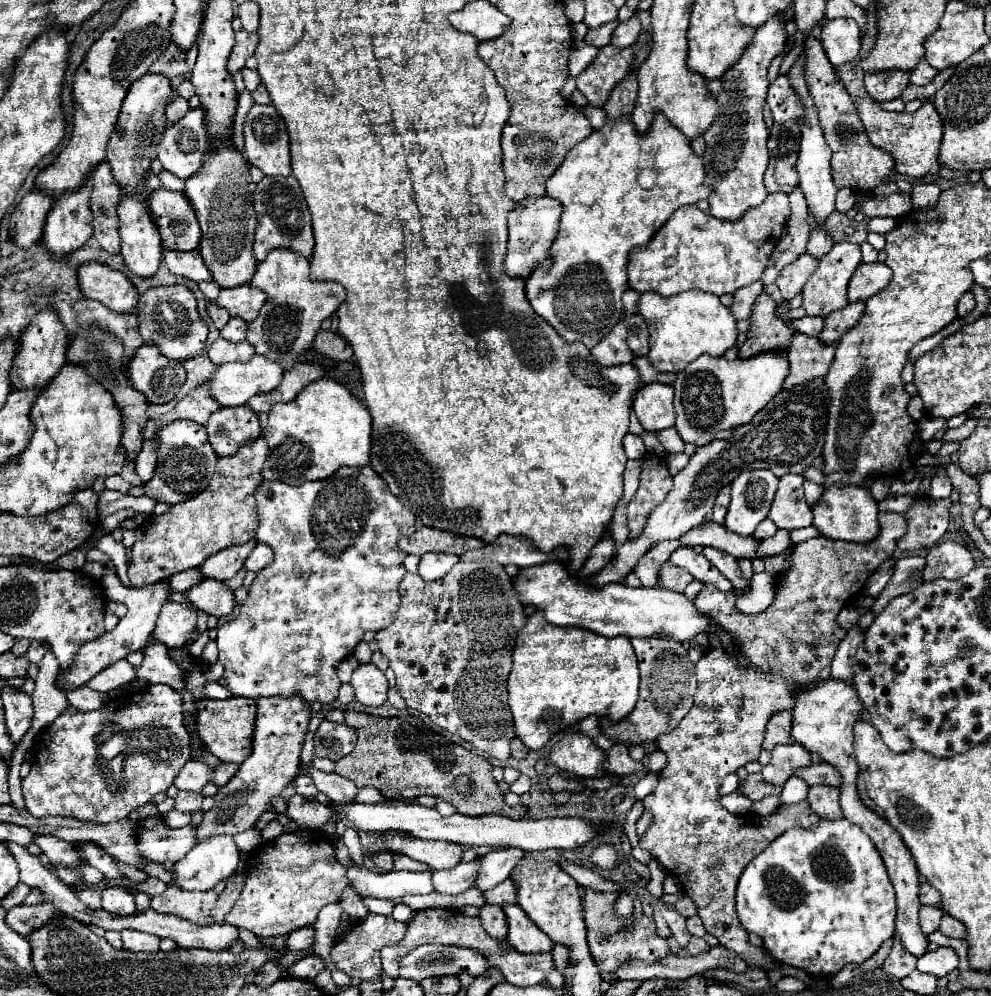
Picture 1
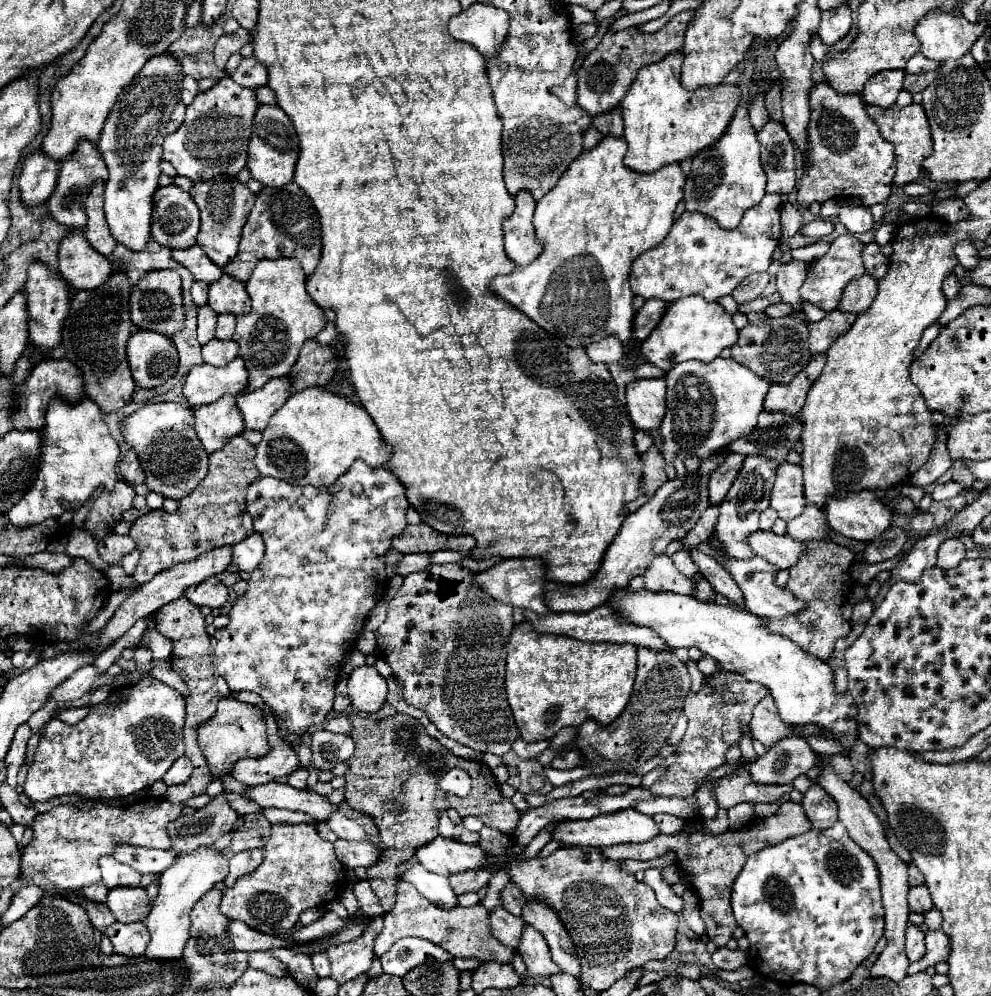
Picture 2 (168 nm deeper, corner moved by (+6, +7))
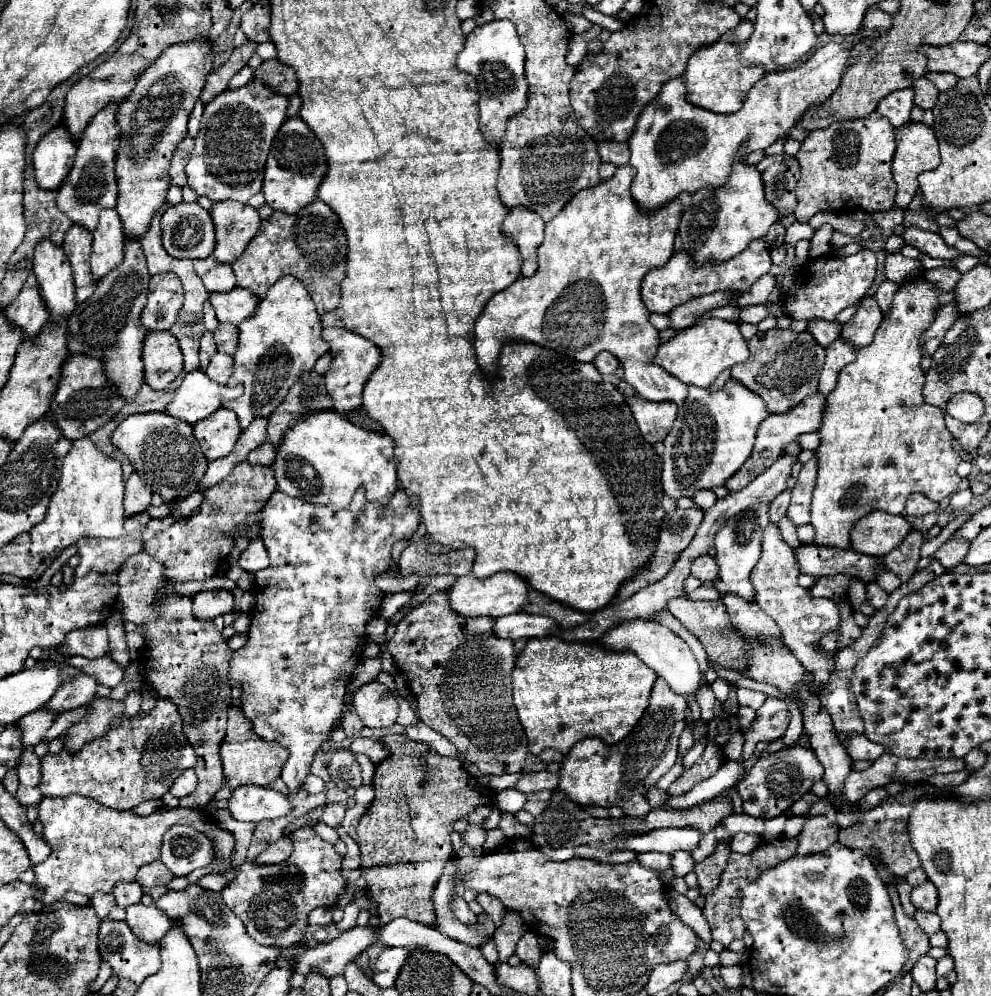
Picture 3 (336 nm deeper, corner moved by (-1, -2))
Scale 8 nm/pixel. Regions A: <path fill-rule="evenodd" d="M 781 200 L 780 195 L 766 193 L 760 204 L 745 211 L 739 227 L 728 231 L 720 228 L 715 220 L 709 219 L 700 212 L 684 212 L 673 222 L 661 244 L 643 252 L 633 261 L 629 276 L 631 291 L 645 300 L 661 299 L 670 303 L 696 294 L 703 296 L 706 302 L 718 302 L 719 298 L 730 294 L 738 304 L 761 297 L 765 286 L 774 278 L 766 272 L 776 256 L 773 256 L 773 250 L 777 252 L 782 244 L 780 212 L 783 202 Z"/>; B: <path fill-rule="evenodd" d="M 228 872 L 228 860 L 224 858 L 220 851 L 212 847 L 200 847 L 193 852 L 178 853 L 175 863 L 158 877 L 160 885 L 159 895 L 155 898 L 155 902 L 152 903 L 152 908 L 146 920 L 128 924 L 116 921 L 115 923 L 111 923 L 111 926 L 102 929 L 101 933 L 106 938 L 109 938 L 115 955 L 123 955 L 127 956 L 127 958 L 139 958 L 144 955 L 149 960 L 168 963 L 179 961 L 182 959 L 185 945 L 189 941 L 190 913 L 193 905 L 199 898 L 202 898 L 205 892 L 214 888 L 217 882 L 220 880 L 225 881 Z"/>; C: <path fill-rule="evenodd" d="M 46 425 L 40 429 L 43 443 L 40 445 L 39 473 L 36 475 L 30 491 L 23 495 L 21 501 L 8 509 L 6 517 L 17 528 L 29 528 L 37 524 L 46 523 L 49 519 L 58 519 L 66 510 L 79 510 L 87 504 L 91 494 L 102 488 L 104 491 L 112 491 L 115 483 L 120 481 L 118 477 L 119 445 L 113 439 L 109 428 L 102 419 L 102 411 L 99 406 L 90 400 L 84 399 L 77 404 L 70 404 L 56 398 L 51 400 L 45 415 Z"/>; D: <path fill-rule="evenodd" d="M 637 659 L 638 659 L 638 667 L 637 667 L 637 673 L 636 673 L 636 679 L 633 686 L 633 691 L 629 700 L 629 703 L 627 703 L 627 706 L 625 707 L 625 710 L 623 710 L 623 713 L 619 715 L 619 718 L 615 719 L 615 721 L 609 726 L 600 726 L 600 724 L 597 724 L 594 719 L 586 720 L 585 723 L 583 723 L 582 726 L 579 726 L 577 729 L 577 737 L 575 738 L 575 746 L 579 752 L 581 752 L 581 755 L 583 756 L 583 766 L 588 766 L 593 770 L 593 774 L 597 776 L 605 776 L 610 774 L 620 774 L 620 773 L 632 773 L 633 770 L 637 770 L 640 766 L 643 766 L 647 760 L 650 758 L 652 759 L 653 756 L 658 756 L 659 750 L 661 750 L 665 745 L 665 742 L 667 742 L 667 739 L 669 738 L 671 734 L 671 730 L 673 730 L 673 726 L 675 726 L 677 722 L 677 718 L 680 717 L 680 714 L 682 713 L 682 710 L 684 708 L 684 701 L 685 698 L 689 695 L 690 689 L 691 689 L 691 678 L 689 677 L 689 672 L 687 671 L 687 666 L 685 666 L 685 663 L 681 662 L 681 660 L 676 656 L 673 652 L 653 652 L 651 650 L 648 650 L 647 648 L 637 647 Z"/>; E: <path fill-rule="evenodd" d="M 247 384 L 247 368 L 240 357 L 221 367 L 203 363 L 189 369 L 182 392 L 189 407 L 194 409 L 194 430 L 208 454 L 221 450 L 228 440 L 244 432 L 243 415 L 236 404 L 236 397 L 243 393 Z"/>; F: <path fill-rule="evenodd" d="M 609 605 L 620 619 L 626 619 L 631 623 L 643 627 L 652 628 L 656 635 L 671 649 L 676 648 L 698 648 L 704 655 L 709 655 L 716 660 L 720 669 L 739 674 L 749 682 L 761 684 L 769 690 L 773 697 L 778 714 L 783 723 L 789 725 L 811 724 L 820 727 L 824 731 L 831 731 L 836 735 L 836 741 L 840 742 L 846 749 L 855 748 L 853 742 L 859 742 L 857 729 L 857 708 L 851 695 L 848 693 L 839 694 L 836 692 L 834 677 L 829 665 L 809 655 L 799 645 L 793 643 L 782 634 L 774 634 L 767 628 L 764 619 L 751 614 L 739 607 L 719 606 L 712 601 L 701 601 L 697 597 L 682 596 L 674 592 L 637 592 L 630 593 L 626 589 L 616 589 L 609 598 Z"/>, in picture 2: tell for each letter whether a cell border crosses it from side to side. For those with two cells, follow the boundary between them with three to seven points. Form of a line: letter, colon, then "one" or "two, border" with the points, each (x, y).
A: two, border (765, 271), (749, 273), (732, 290), (732, 294)
B: two, border (144, 921), (149, 935), (144, 954)
C: one
D: one
E: two, border (235, 397), (225, 394), (211, 403), (199, 405), (194, 409)
F: one

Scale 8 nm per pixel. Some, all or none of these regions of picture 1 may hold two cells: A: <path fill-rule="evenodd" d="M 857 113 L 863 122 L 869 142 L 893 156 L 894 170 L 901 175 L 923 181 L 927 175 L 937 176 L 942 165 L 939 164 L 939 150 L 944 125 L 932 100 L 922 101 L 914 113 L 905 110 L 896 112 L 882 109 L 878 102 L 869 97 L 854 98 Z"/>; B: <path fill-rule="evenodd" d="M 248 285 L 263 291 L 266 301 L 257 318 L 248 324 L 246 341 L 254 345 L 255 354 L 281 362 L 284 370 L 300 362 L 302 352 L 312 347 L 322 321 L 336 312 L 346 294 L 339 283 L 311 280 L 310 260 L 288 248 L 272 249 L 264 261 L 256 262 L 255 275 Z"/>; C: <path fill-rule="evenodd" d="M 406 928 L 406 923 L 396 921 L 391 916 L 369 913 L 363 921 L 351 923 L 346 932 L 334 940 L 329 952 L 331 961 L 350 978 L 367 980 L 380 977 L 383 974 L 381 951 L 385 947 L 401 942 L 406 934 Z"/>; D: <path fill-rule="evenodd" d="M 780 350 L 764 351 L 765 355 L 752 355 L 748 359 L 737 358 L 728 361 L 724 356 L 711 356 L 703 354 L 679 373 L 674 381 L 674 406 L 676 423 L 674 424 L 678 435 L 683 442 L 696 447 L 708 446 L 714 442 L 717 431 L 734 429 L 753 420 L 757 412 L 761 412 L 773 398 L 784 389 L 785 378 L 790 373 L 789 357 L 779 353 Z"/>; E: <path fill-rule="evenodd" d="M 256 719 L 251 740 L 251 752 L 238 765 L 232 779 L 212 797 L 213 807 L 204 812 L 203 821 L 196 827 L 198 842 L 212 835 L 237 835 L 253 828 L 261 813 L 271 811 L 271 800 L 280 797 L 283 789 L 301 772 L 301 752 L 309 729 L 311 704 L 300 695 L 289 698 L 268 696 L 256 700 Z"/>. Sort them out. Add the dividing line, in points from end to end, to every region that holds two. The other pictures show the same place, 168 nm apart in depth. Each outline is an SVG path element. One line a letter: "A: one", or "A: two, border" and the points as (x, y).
A: one
B: one
C: one
D: one
E: one

